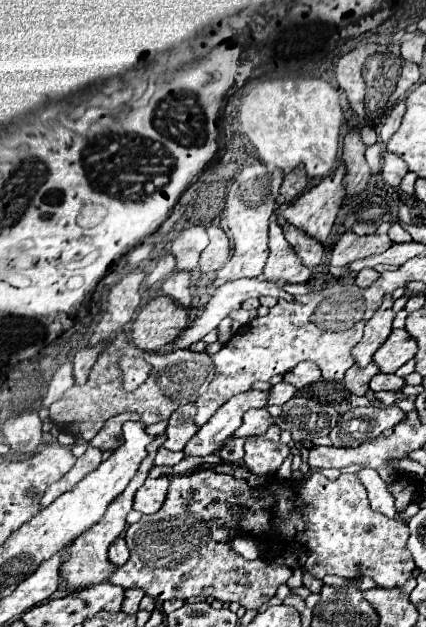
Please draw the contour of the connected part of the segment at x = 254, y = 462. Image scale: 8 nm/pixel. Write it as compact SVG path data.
M269 426L261 436L249 436L245 441L245 466L257 474L277 472L289 456L289 446L279 442L279 428Z

